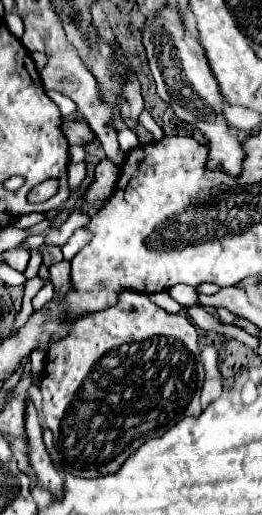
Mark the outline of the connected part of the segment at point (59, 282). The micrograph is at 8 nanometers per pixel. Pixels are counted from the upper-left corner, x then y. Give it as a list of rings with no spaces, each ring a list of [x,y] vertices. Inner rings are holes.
[[[62,260],[58,264],[52,264],[50,266],[50,274],[52,274],[52,284],[54,284],[54,290],[60,292],[60,294],[66,294],[70,290],[70,262]]]

